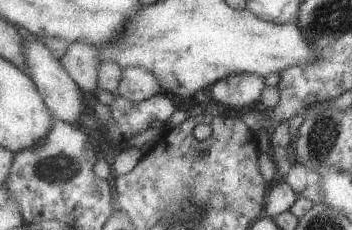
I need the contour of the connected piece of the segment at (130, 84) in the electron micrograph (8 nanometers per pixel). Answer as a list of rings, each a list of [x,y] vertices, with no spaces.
[[[126,67],[119,94],[130,103],[138,104],[162,93],[162,85],[155,73],[146,67]]]

